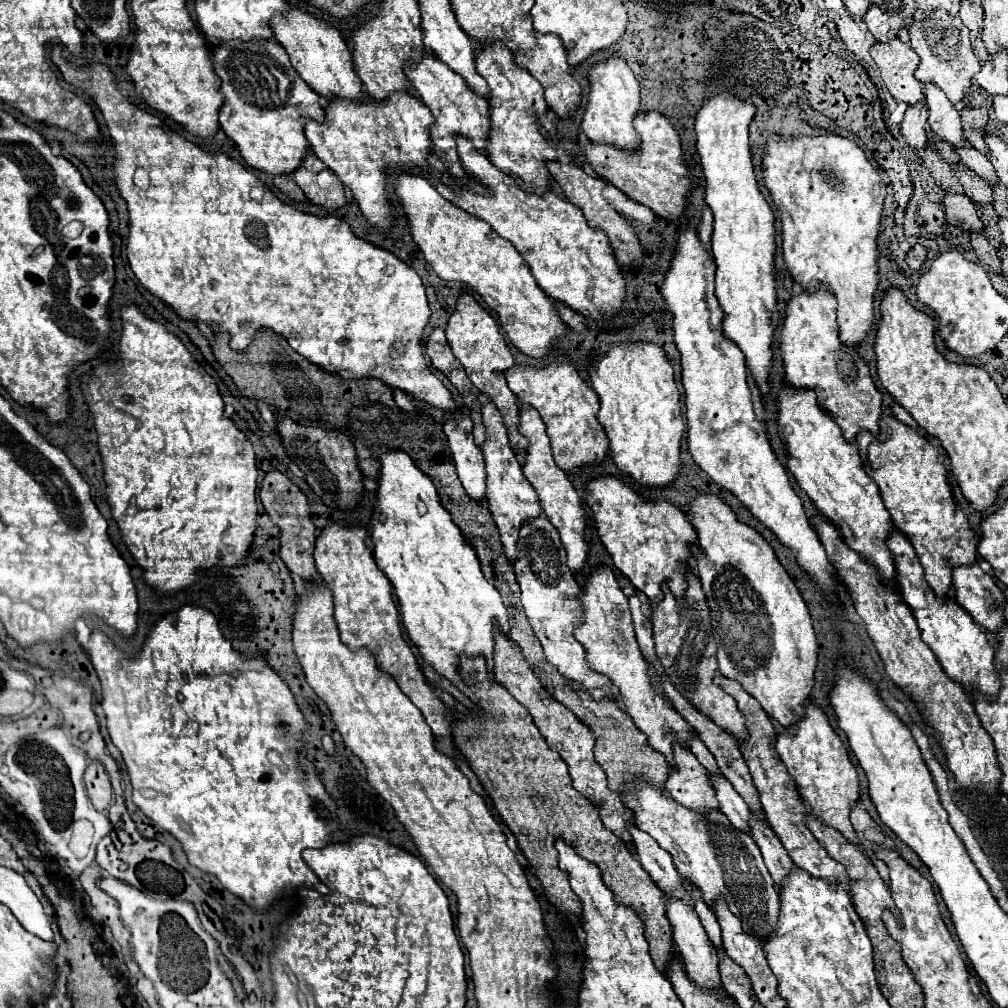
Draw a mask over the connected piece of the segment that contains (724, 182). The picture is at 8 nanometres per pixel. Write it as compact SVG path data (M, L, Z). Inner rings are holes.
M720 91L702 101L702 107L696 113L694 131L696 131L696 149L700 157L700 165L706 179L706 203L714 213L714 233L712 233L712 255L716 261L716 297L726 313L724 317L724 335L732 339L742 353L746 355L746 363L760 387L760 393L768 393L768 373L772 359L772 335L778 321L776 309L776 289L774 289L774 213L766 199L762 197L754 171L752 171L752 155L748 145L748 125L754 117L756 109L740 99L734 91Z

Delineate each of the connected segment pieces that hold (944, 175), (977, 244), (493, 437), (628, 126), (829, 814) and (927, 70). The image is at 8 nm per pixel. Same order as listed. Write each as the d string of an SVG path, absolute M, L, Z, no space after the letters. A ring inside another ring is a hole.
M926 147L926 151L922 153L922 159L930 171L930 175L934 177L936 185L944 191L954 191L954 193L962 193L962 185L956 179L954 171L950 169L950 165L936 153L936 149Z
M970 233L970 243L978 255L978 259L988 267L992 269L996 275L1002 273L1002 261L998 259L998 253L996 249L988 243L988 239L982 235L982 233Z
M492 401L482 405L482 423L486 427L486 441L482 445L484 463L486 463L486 503L500 529L500 539L504 543L506 555L510 561L514 561L518 557L516 541L518 541L520 525L536 517L536 513L540 513L538 493L534 493L530 481L524 477L520 463L508 443L508 435L506 435L506 427L500 417L500 411L496 409L496 405L492 405Z
M620 53L598 61L588 71L590 93L586 97L586 107L582 113L582 131L590 141L608 143L620 149L636 149L640 139L632 127L632 119L640 109L640 85Z
M812 701L804 703L806 717L790 727L778 727L776 753L784 761L788 773L798 785L802 799L810 805L812 813L820 817L826 825L838 829L850 843L858 845L858 837L850 823L850 809L858 801L858 773L852 765L848 751L840 735L830 725L828 715Z
M936 11L932 15L914 15L912 25L908 27L912 49L920 55L920 65L916 69L916 79L920 83L934 83L940 87L946 97L958 105L968 93L974 75L980 71L980 63L970 47L970 33L960 17L952 17L944 11Z

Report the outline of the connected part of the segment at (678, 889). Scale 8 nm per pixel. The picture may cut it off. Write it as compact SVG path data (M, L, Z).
M628 823L628 831L632 835L634 853L638 855L638 861L650 873L654 883L668 895L686 899L690 905L694 905L692 897L686 893L686 889L680 883L680 875L676 873L676 867L672 865L672 857L668 855L668 851L660 849L660 845L656 845L656 841L652 841L652 837L640 831L634 823Z

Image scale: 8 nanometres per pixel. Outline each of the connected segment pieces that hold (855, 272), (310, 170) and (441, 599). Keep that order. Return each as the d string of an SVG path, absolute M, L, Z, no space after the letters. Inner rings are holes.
M772 133L764 143L764 185L782 217L782 253L794 281L806 291L826 283L838 299L840 339L846 345L858 345L874 319L874 291L878 285L878 223L886 189L878 171L866 159L864 151L840 135L784 137Z
M312 149L306 153L306 157L302 159L300 167L292 173L292 177L304 191L304 195L316 205L324 205L330 211L334 211L336 207L342 207L346 203L340 179L316 157Z
M400 449L378 455L378 463L378 491L370 519L376 563L396 591L402 623L424 661L474 699L456 673L458 653L464 651L468 657L482 653L492 673L492 627L498 623L508 633L506 607L496 587L484 579L476 551L464 543L452 515L442 507L432 479Z

